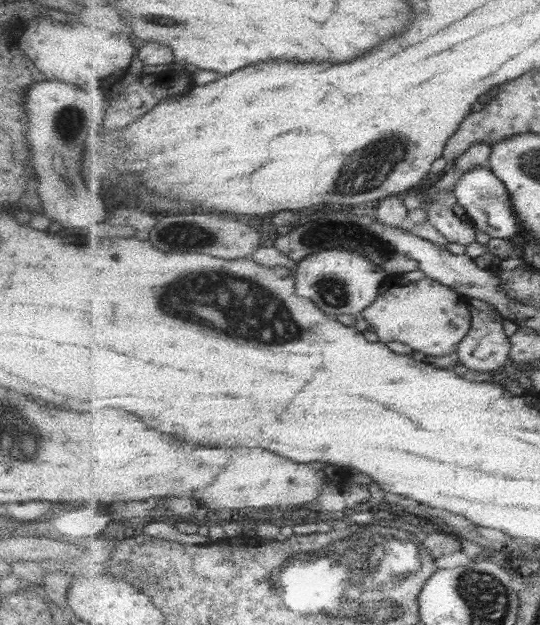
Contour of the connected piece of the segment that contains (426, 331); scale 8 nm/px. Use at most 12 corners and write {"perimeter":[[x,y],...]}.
{"perimeter":[[437,279],[385,282],[360,316],[426,359],[459,353],[470,299]]}

